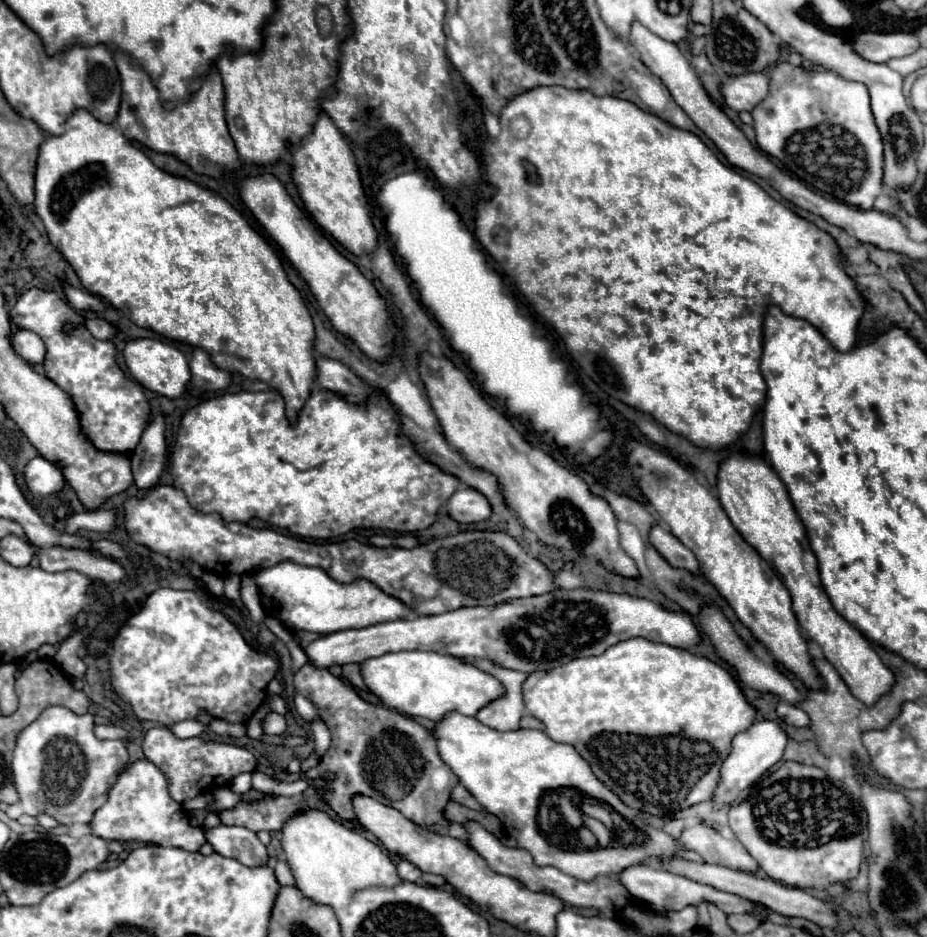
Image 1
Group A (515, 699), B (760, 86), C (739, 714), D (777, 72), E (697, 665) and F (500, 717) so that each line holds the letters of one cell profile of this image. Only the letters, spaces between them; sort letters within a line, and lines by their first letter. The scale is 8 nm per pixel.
A F
B
C E
D

